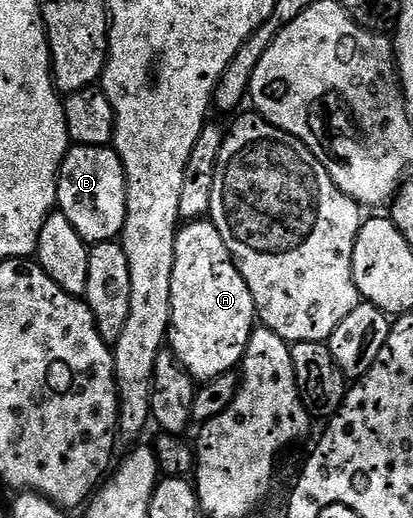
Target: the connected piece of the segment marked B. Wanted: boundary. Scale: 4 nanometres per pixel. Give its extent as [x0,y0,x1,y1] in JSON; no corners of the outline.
[56,145,127,244]

